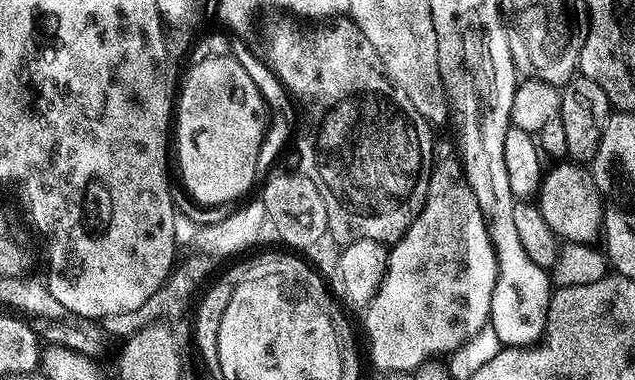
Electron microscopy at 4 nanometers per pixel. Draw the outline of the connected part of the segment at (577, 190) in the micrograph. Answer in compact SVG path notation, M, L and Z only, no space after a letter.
M560 164L557 168L547 169L546 175L541 179L538 189L538 207L542 218L546 218L546 226L561 241L570 244L592 244L593 241L601 235L602 221L604 219L605 209L600 208L602 197L596 190L596 183L592 181L589 169L587 167L579 168L576 164Z

